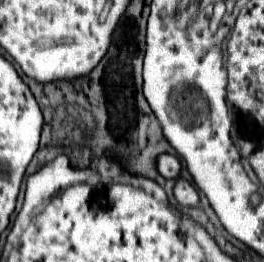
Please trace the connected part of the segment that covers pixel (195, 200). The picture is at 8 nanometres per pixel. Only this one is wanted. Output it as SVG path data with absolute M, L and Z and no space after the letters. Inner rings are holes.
M183 178L177 180L173 192L175 192L175 200L179 202L179 206L197 206L199 204L199 194L197 194L195 186Z

